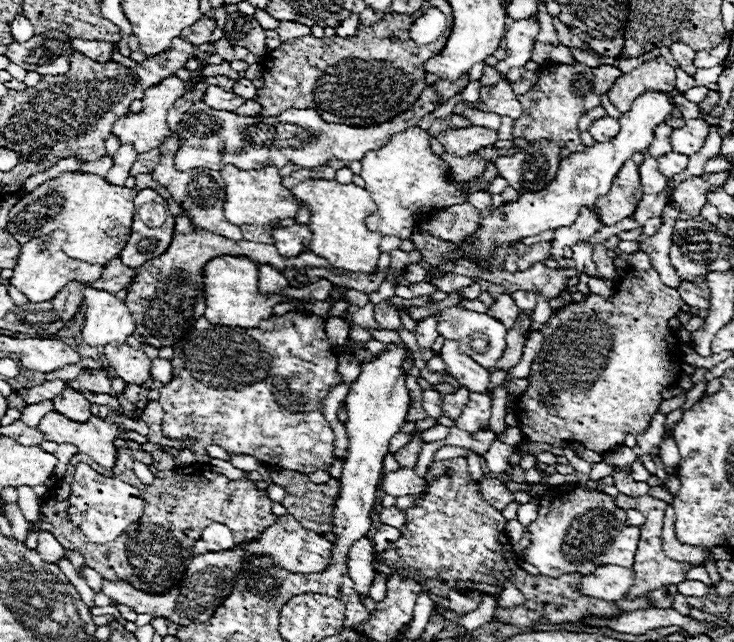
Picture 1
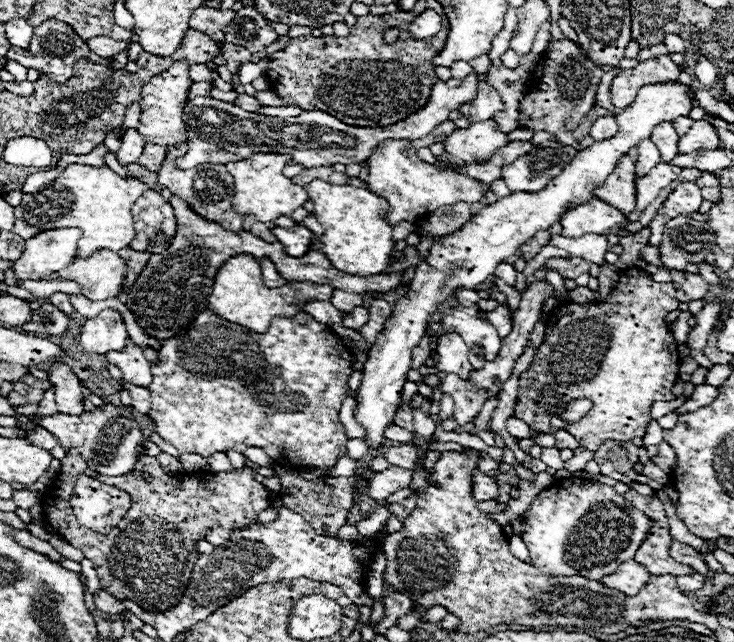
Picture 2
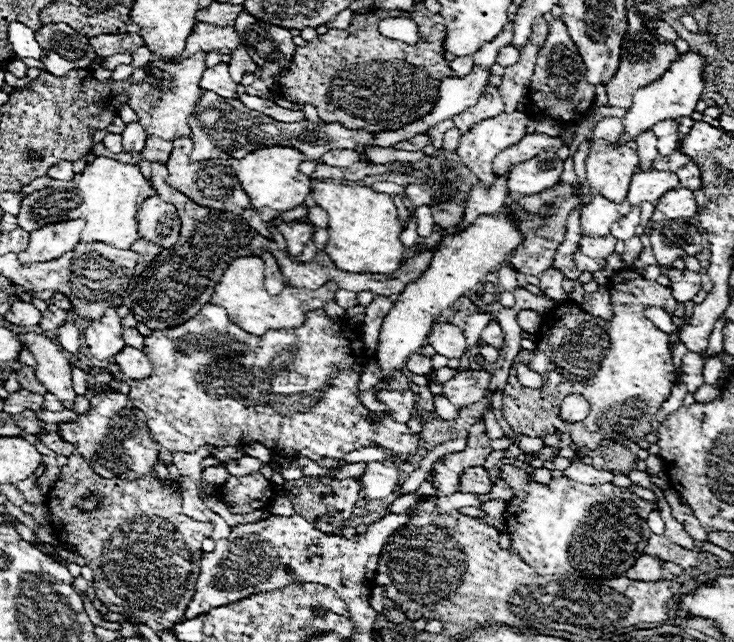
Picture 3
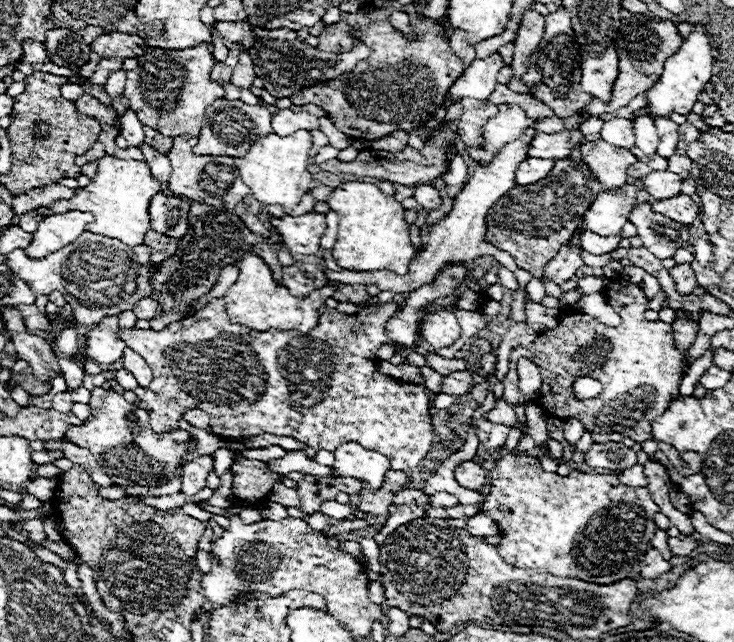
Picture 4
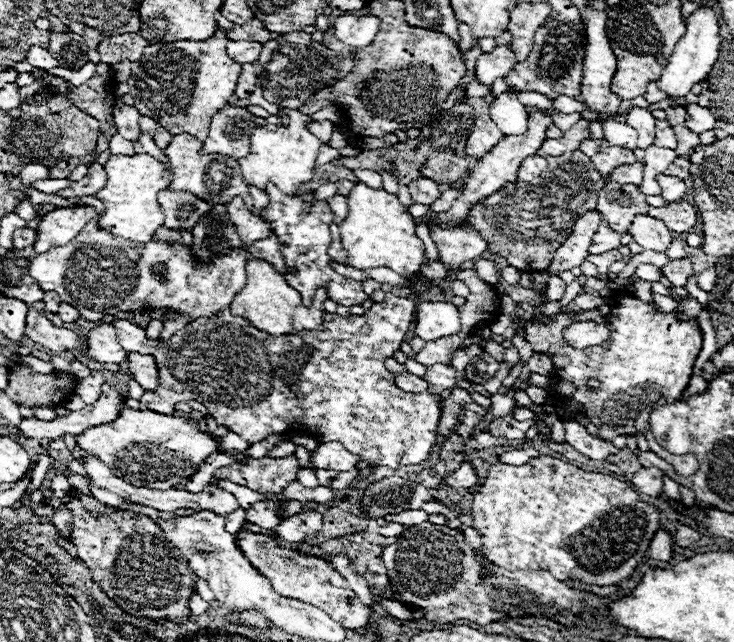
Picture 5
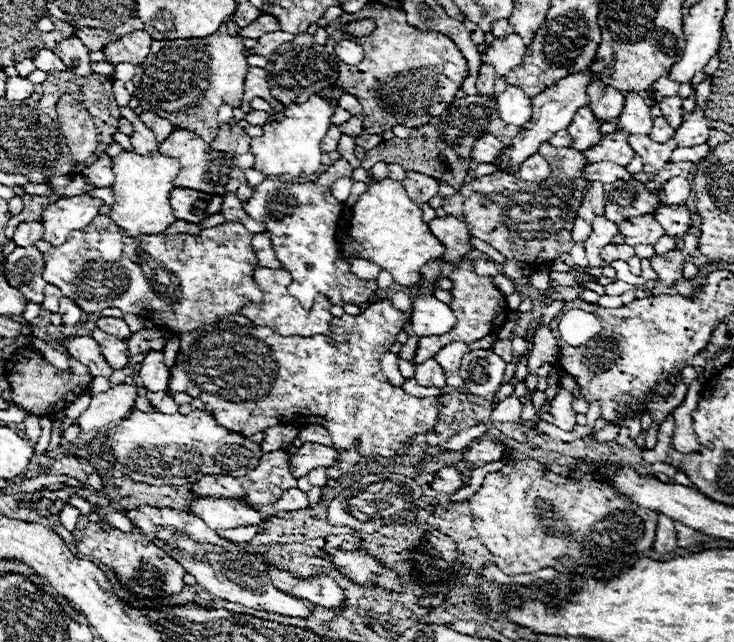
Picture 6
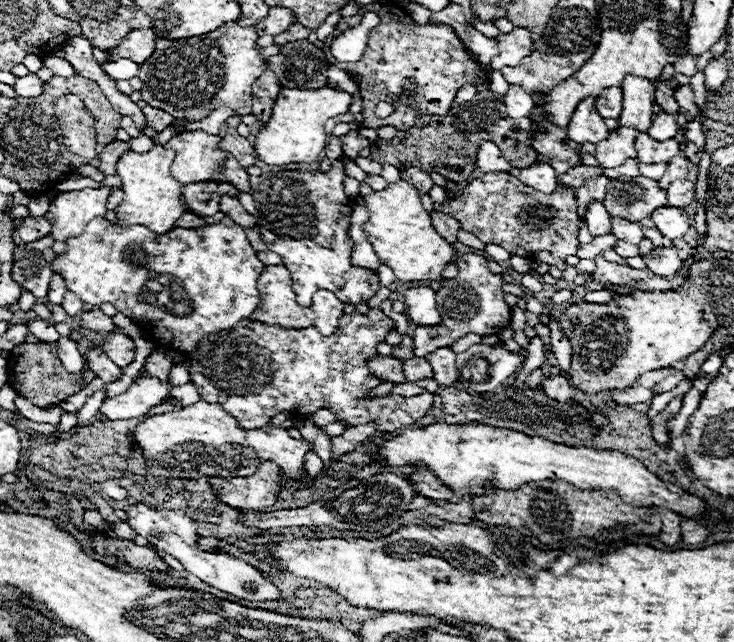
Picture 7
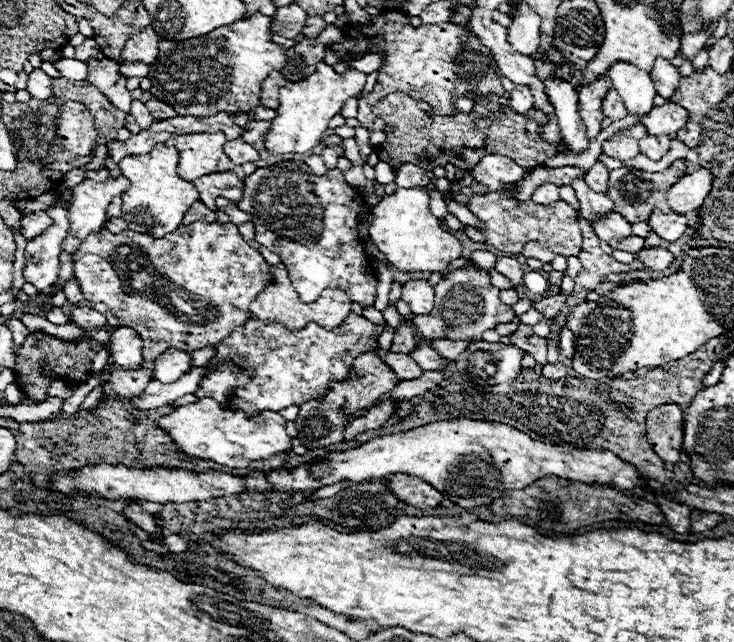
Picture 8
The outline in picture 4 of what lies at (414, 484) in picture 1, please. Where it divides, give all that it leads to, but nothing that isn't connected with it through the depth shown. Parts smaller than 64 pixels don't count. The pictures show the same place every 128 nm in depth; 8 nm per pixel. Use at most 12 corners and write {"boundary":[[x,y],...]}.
{"boundary":[[354,442],[334,452],[340,474],[382,488],[390,460]]}

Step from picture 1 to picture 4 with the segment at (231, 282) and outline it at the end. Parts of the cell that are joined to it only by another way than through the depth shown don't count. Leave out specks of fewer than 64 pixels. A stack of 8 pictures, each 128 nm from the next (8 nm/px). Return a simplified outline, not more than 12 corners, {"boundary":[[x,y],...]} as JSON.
{"boundary":[[246,252],[224,302],[234,324],[256,332],[310,330],[326,284],[306,298],[276,286]]}

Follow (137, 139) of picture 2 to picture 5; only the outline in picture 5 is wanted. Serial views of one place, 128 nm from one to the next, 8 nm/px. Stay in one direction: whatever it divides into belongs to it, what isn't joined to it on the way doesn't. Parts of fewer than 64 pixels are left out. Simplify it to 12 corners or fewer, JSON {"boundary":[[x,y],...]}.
{"boundary":[[118,100],[114,106],[118,134],[134,142],[140,136],[140,112]]}

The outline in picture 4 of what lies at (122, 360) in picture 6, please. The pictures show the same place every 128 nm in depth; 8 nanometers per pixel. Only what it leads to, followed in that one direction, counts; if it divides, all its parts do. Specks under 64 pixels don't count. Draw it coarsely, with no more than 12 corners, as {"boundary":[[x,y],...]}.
{"boundary":[[118,316],[86,334],[86,356],[98,364],[122,358],[126,344]]}

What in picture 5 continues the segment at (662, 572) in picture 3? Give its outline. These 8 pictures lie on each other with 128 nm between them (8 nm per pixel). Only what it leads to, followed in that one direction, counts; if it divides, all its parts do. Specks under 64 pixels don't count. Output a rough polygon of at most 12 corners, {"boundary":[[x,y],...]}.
{"boundary":[[664,526],[652,538],[648,558],[668,562],[672,538]]}

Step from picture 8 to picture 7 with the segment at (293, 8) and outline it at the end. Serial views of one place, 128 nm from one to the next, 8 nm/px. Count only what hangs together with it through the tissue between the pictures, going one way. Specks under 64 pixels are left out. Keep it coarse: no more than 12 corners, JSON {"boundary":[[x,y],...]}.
{"boundary":[[270,8],[254,24],[258,36],[276,36],[294,24],[286,8]]}

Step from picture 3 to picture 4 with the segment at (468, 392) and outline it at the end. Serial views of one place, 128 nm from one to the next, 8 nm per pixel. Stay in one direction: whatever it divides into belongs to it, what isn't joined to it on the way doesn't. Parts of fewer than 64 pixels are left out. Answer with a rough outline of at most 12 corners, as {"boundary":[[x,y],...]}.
{"boundary":[[468,370],[444,376],[442,392],[458,398],[472,388]]}

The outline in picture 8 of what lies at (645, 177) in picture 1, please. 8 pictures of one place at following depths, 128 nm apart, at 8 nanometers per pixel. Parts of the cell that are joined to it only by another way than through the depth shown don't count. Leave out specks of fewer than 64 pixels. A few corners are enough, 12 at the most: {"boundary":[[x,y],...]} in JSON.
{"boundary":[[616,62],[608,78],[628,114],[646,116],[656,90],[648,72]]}

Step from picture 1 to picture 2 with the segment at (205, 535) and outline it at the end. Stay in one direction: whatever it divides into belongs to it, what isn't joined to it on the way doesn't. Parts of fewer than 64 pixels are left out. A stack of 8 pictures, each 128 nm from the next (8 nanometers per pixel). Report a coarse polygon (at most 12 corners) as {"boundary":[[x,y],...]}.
{"boundary":[[214,528],[206,534],[212,546],[220,546],[230,538],[224,528]]}

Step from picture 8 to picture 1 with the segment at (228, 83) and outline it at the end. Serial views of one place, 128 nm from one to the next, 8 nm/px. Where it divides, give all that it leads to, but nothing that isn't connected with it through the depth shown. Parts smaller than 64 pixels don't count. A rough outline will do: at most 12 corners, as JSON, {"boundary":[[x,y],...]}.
{"boundary":[[168,76],[142,96],[144,110],[114,122],[120,144],[138,154],[172,136],[170,106],[186,82]]}

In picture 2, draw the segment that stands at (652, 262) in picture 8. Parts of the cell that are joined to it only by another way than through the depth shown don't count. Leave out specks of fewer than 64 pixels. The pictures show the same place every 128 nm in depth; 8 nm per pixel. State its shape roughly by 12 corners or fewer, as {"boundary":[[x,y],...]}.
{"boundary":[[672,272],[680,302],[704,300],[708,284],[700,274]]}

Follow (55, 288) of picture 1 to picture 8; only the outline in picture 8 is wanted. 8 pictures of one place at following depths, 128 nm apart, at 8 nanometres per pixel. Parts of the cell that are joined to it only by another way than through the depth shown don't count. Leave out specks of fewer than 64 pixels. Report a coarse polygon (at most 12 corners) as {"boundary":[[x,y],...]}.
{"boundary":[[126,178],[84,180],[68,204],[68,236],[86,238]]}

